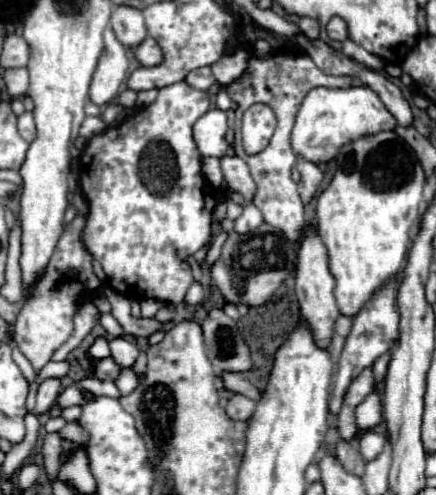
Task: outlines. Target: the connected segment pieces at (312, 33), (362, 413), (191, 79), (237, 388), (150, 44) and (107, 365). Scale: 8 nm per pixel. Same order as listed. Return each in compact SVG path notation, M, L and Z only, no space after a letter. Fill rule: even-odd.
M302 17L300 23L298 23L298 27L300 27L300 31L302 31L308 39L318 39L318 35L320 35L320 25L318 25L316 19Z
M374 391L366 397L364 403L356 407L356 423L360 431L368 431L374 429L380 421L382 421L382 403L378 391Z
M200 67L200 69L190 71L190 73L186 75L184 81L186 81L190 87L194 87L194 89L202 89L202 91L206 91L206 89L214 83L214 75L212 75L210 67Z
M220 373L222 375L222 381L224 381L224 387L232 393L240 393L240 395L246 395L248 399L252 401L260 401L262 393L246 379L242 377L240 373Z
M146 37L146 39L134 49L134 55L136 55L136 59L138 59L144 67L152 67L152 65L160 65L160 63L162 63L162 49L160 49L160 45L158 45L152 37Z
M112 357L102 359L102 361L98 361L92 367L92 375L98 377L98 379L102 379L102 381L116 381L118 375L120 375L120 371L122 371L122 367L118 363L114 363Z

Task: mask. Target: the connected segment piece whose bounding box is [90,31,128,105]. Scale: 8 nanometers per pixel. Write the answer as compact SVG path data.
M112 31L112 51L106 49L98 61L90 85L90 101L94 101L96 105L106 105L108 101L112 101L126 73L128 73L128 49L124 49L124 45L114 37Z

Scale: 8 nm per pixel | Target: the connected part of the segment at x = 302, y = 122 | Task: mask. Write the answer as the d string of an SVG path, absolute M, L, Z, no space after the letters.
M364 85L350 89L316 87L304 97L298 109L290 143L298 157L314 163L328 163L340 153L342 145L356 141L358 137L364 135L392 131L394 127L396 127L394 117L370 87Z

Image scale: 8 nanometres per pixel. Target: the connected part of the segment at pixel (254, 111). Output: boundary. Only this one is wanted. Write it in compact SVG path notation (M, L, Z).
M252 105L242 119L242 139L248 155L260 153L276 129L274 111L268 105Z

